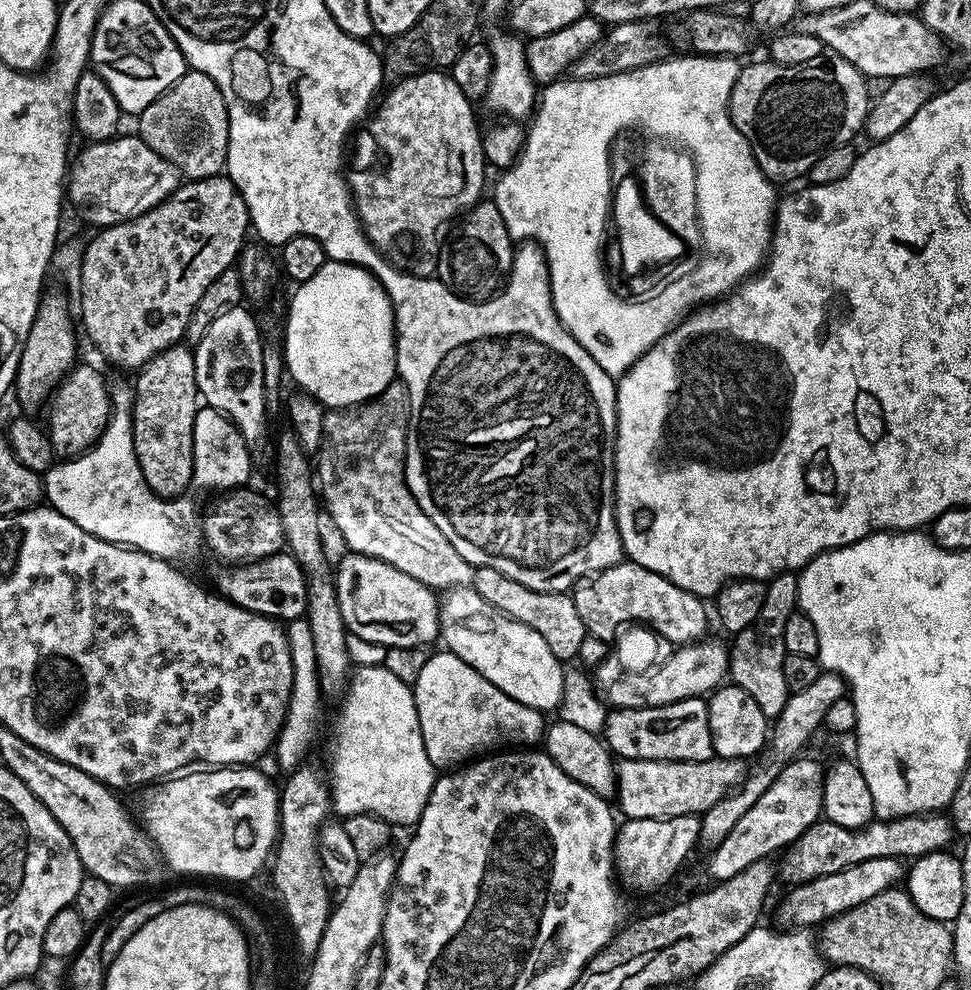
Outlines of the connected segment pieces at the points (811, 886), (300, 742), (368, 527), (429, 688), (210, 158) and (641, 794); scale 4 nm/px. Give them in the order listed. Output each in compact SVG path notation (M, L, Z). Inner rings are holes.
M897 857L890 858L870 858L870 862L858 862L858 866L850 866L846 870L838 870L838 874L826 874L822 878L814 878L807 880L805 884L797 884L791 889L792 893L785 898L777 910L776 916L780 919L779 927L784 930L791 929L795 926L800 930L808 930L815 926L823 925L834 916L840 916L846 910L857 908L862 902L870 902L870 898L874 898L874 894L882 894L887 888L899 885L905 879L906 868Z
M307 619L287 621L286 631L292 651L294 682L292 683L292 693L288 699L288 712L284 716L284 723L280 726L280 734L277 736L274 745L274 756L280 759L280 764L284 767L284 770L291 770L305 759L304 751L307 750L308 743L312 740L312 731L315 730L316 719L320 716L322 693L316 673L314 642L310 638L310 626Z
M393 382L382 394L353 408L328 410L324 414L324 436L318 453L318 492L323 507L332 515L338 531L344 535L353 553L372 556L386 562L410 578L418 578L427 588L447 590L471 585L473 565L464 563L462 554L446 542L442 530L426 518L414 494L410 494L404 480L404 455L408 437L408 391L399 382Z
M447 650L429 655L411 689L416 699L422 742L437 770L452 770L473 758L509 746L536 746L544 739L546 720L540 710L510 698L478 670Z
M185 71L174 86L170 86L146 110L138 114L138 135L163 160L169 160L181 177L205 180L225 171L228 159L228 107L218 86L206 74Z
M625 760L616 764L615 799L620 799L620 808L630 820L642 818L670 818L671 816L700 816L710 806L714 806L721 798L727 796L733 788L744 781L746 764L744 760Z

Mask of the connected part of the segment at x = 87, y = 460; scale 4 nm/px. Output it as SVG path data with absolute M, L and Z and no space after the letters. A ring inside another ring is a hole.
M124 388L112 392L112 416L108 419L106 430L93 448L89 448L80 456L61 459L53 464L51 470L43 473L42 492L47 503L61 512L70 522L82 526L90 534L114 544L136 548L151 556L157 556L167 562L188 560L202 552L204 529L202 516L188 498L163 500L156 496L150 486L146 486L146 478L142 478L142 470L138 466L138 458L134 454L134 438L132 437L132 401L133 393Z

